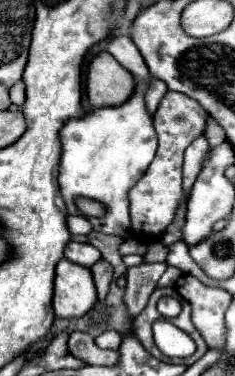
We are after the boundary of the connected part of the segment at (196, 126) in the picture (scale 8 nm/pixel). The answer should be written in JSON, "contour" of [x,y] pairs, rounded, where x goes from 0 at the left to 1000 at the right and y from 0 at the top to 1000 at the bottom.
{"contour":[[[715,242],[681,269],[672,295],[655,301],[655,343],[672,359],[672,402],[613,471],[553,503],[553,577],[562,577],[562,625],[604,641],[638,641],[638,630],[681,630],[706,604],[740,588],[762,540],[791,527],[774,497],[774,418],[791,391],[826,375],[826,364],[868,359],[885,301],[851,274],[809,263],[800,253]]]}

